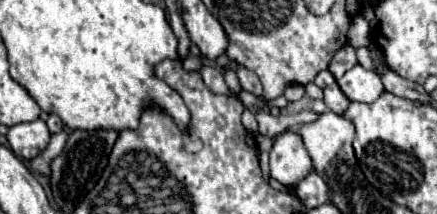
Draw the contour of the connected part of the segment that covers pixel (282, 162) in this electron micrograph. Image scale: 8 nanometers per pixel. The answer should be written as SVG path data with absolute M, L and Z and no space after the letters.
M284 131L274 139L270 151L270 177L286 187L294 187L312 171L312 159L294 131Z

